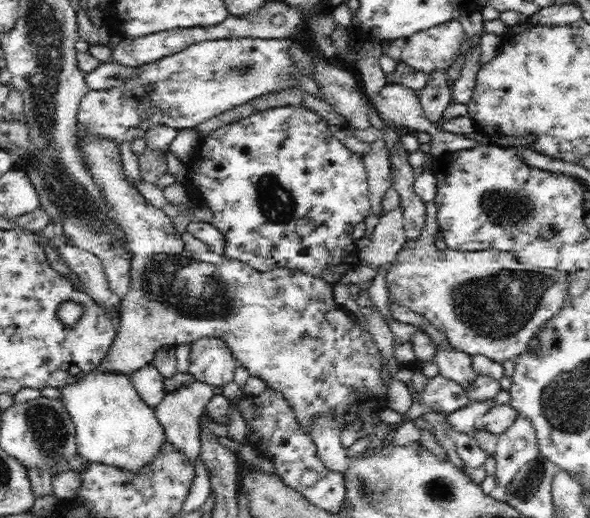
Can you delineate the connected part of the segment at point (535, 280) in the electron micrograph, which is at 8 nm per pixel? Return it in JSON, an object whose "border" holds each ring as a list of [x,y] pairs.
{"border":[[[424,170],[424,172],[418,175],[416,180],[414,180],[414,191],[425,202],[425,207],[428,209],[427,221],[422,232],[420,232],[420,236],[415,240],[406,240],[404,247],[400,250],[396,260],[388,265],[385,284],[386,289],[388,290],[388,296],[390,297],[390,303],[392,306],[406,308],[407,310],[410,310],[410,312],[418,314],[427,322],[430,322],[434,328],[437,328],[439,332],[442,332],[447,336],[449,343],[456,351],[462,351],[463,353],[471,355],[483,354],[484,356],[500,363],[503,363],[507,359],[514,360],[520,352],[528,350],[528,344],[530,344],[532,338],[536,337],[537,332],[540,330],[540,326],[544,326],[549,319],[555,317],[560,311],[561,305],[563,304],[562,300],[564,300],[564,288],[567,284],[567,276],[564,273],[548,269],[526,270],[519,264],[519,262],[516,262],[515,257],[508,252],[501,252],[492,249],[482,251],[456,251],[446,248],[446,250],[440,250],[435,244],[436,233],[440,229],[439,223],[437,222],[437,206],[435,205],[437,186],[438,181],[432,170]]]}

